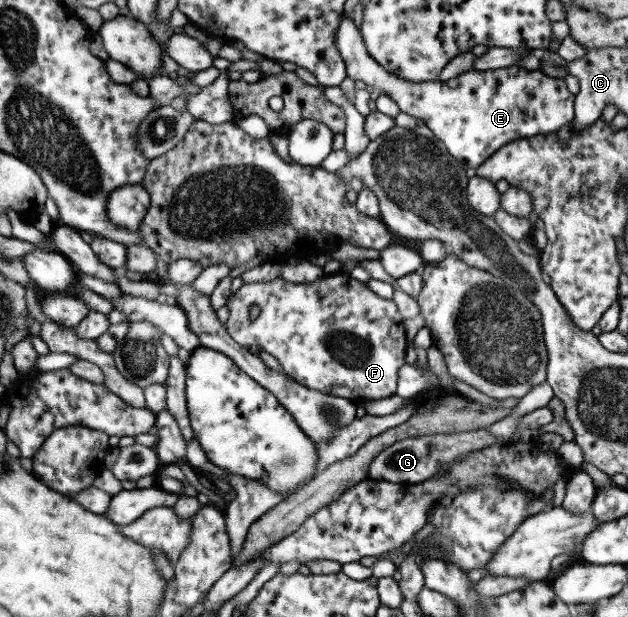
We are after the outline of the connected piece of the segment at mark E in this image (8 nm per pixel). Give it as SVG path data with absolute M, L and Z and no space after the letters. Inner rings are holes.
M340 19L340 24L335 30L335 48L338 49L346 67L346 77L352 80L360 80L364 85L384 92L399 108L399 112L408 113L408 116L420 118L424 126L432 132L446 149L446 152L464 165L465 169L475 169L482 164L495 150L503 144L528 138L534 135L543 135L557 131L560 126L570 124L573 120L573 99L575 95L566 89L564 77L552 77L541 70L530 70L512 65L506 68L477 71L470 69L446 82L429 81L412 83L386 72L365 50L361 34L358 33L354 23Z

